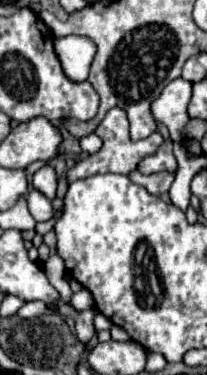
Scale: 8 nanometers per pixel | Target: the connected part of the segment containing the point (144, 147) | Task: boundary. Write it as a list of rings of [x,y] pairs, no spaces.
[[[120,106],[112,108],[106,114],[102,124],[96,128],[96,134],[104,140],[104,146],[98,152],[90,154],[88,158],[78,160],[72,168],[68,168],[66,170],[66,182],[74,182],[74,180],[88,178],[88,176],[94,176],[94,174],[108,174],[108,172],[130,174],[132,170],[136,170],[140,158],[144,158],[144,154],[152,154],[152,150],[156,150],[156,146],[160,146],[160,142],[162,142],[162,134],[160,132],[152,132],[148,138],[132,142],[130,140],[130,122],[126,118],[126,110],[120,108]]]

